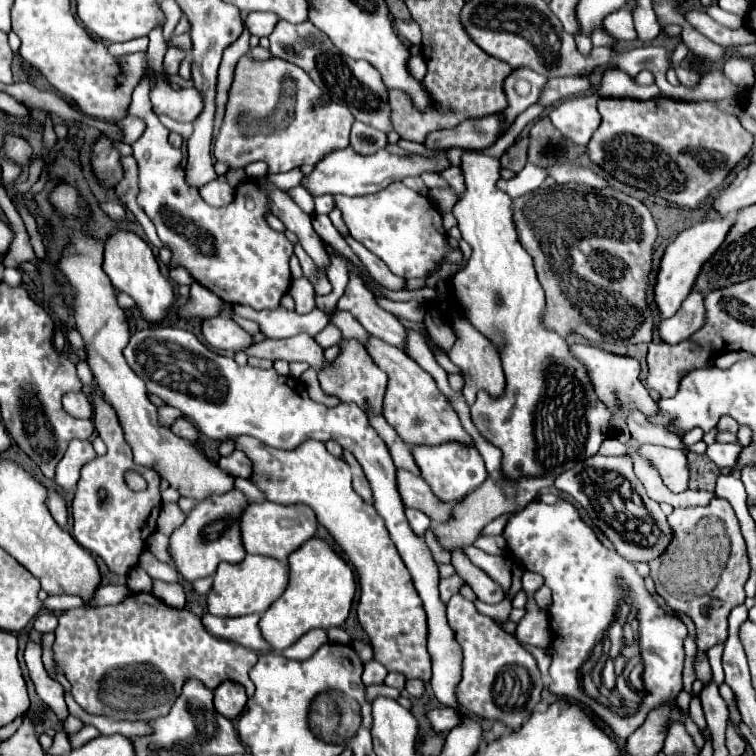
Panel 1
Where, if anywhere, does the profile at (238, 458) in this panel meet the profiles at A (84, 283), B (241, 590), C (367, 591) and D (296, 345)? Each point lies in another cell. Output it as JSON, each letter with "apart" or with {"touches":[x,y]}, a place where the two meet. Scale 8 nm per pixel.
{"A":{"touches":[225,470]},"B":"apart","C":{"touches":[248,458]},"D":"apart"}

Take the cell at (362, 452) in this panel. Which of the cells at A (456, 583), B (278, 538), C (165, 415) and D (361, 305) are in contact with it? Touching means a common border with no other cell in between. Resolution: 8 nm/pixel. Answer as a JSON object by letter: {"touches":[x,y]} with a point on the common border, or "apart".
{"A":{"touches":[439,592]},"B":"apart","C":{"touches":[175,407]},"D":"apart"}

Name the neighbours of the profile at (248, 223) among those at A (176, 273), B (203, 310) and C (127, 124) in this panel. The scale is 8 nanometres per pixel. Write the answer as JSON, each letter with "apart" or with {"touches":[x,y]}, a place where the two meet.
{"A":{"touches":[187,269]},"B":{"touches":[211,291]},"C":{"touches":[144,124]}}

